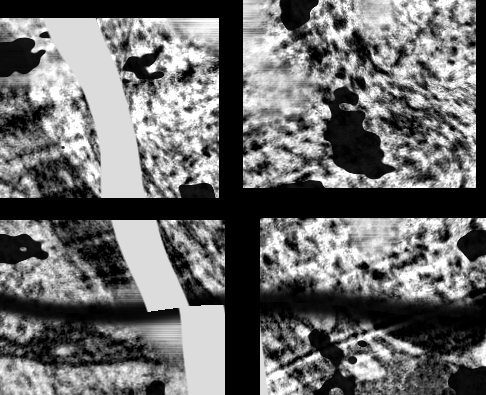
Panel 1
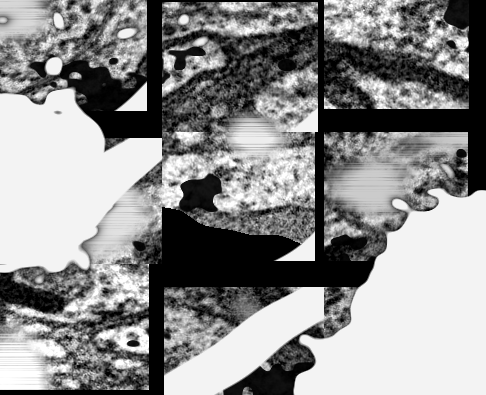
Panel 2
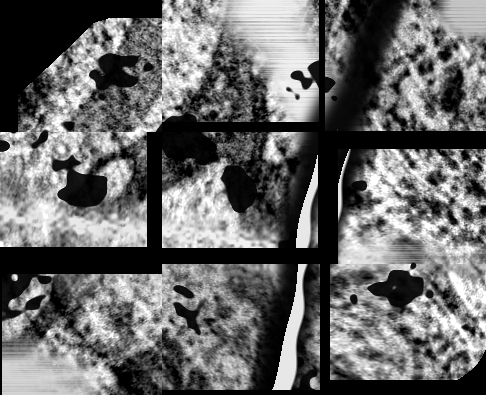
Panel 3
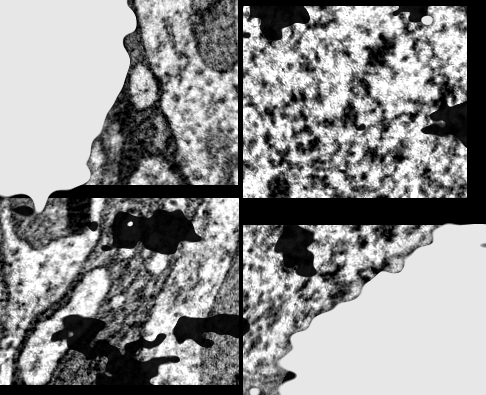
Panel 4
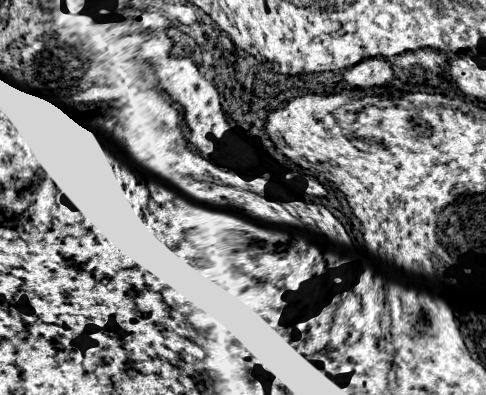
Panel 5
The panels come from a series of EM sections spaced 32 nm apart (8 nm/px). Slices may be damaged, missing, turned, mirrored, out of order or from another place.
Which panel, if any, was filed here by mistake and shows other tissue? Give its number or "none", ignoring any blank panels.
none

